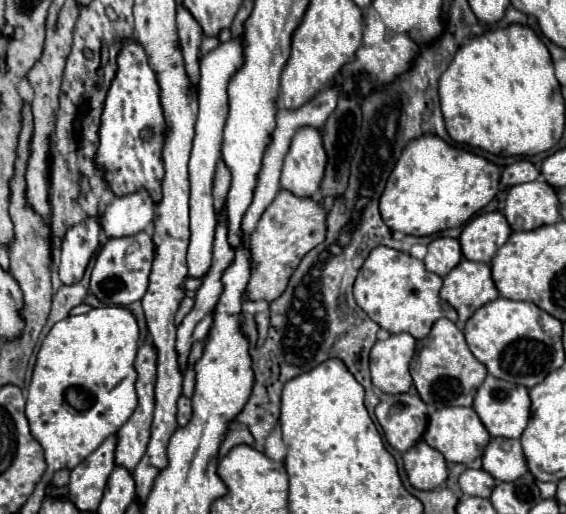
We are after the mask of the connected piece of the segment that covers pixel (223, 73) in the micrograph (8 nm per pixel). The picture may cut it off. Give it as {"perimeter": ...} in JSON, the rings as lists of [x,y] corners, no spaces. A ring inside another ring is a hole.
{"perimeter":[[[232,37],[226,43],[220,43],[214,51],[200,59],[200,81],[198,81],[198,121],[196,121],[196,135],[192,141],[192,153],[188,161],[188,175],[190,175],[190,245],[186,253],[188,263],[188,277],[202,279],[210,265],[212,265],[212,241],[216,229],[216,213],[214,213],[214,199],[212,199],[212,183],[216,163],[220,159],[220,145],[222,145],[222,131],[228,115],[228,93],[226,87],[232,75],[244,65],[244,37]]]}

